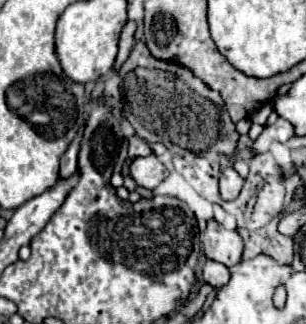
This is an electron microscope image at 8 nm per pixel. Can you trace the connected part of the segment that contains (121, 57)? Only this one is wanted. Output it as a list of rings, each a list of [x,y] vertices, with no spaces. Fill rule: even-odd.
[[[127,21],[125,29],[123,29],[123,33],[121,33],[121,41],[119,41],[119,55],[117,55],[117,61],[115,61],[115,67],[117,67],[117,69],[119,69],[121,63],[129,57],[131,47],[135,45],[133,33],[135,33],[135,23],[133,23],[133,21]]]

